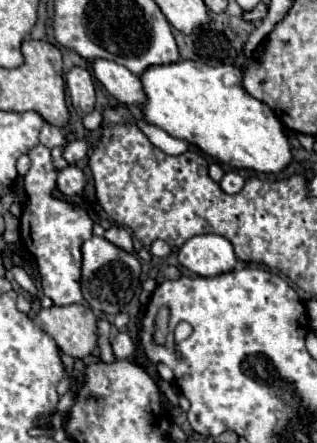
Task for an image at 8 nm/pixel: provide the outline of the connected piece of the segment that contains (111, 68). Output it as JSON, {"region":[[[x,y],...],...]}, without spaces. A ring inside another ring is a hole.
{"region":[[[96,58],[96,60],[92,60],[92,72],[94,72],[96,80],[102,82],[106,86],[106,90],[114,98],[118,98],[122,104],[140,106],[144,102],[140,78],[136,74],[132,74],[126,66],[112,62],[112,60]]]}

